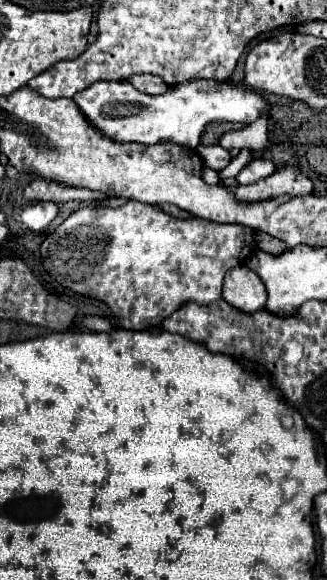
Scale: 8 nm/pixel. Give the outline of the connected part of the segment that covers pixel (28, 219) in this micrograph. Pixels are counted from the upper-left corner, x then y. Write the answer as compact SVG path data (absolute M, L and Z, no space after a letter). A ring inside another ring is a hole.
M40 201L40 203L24 207L22 223L32 231L44 231L50 225L50 221L56 219L58 211L60 211L60 207L56 203Z

